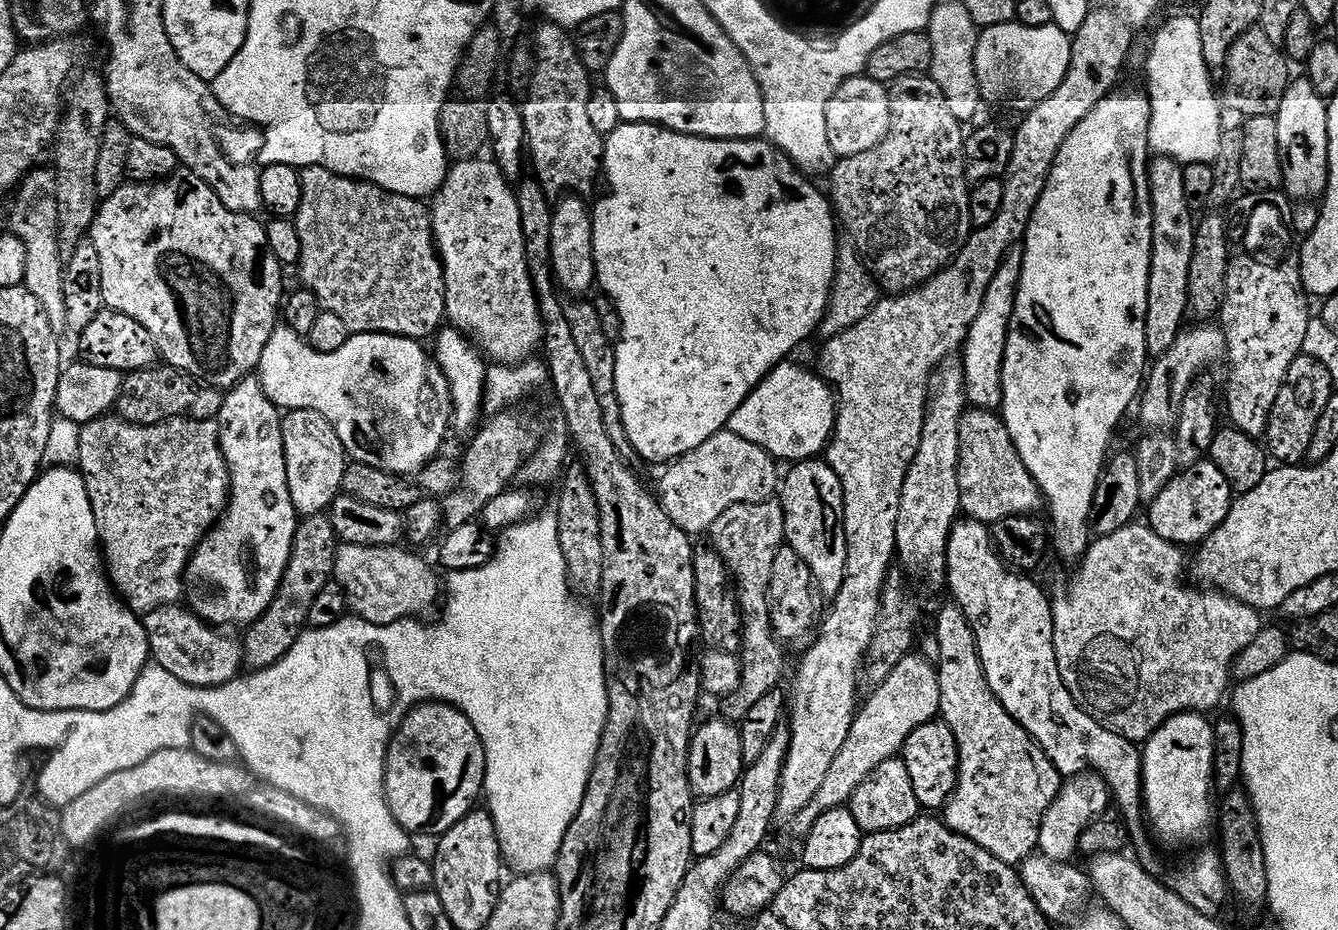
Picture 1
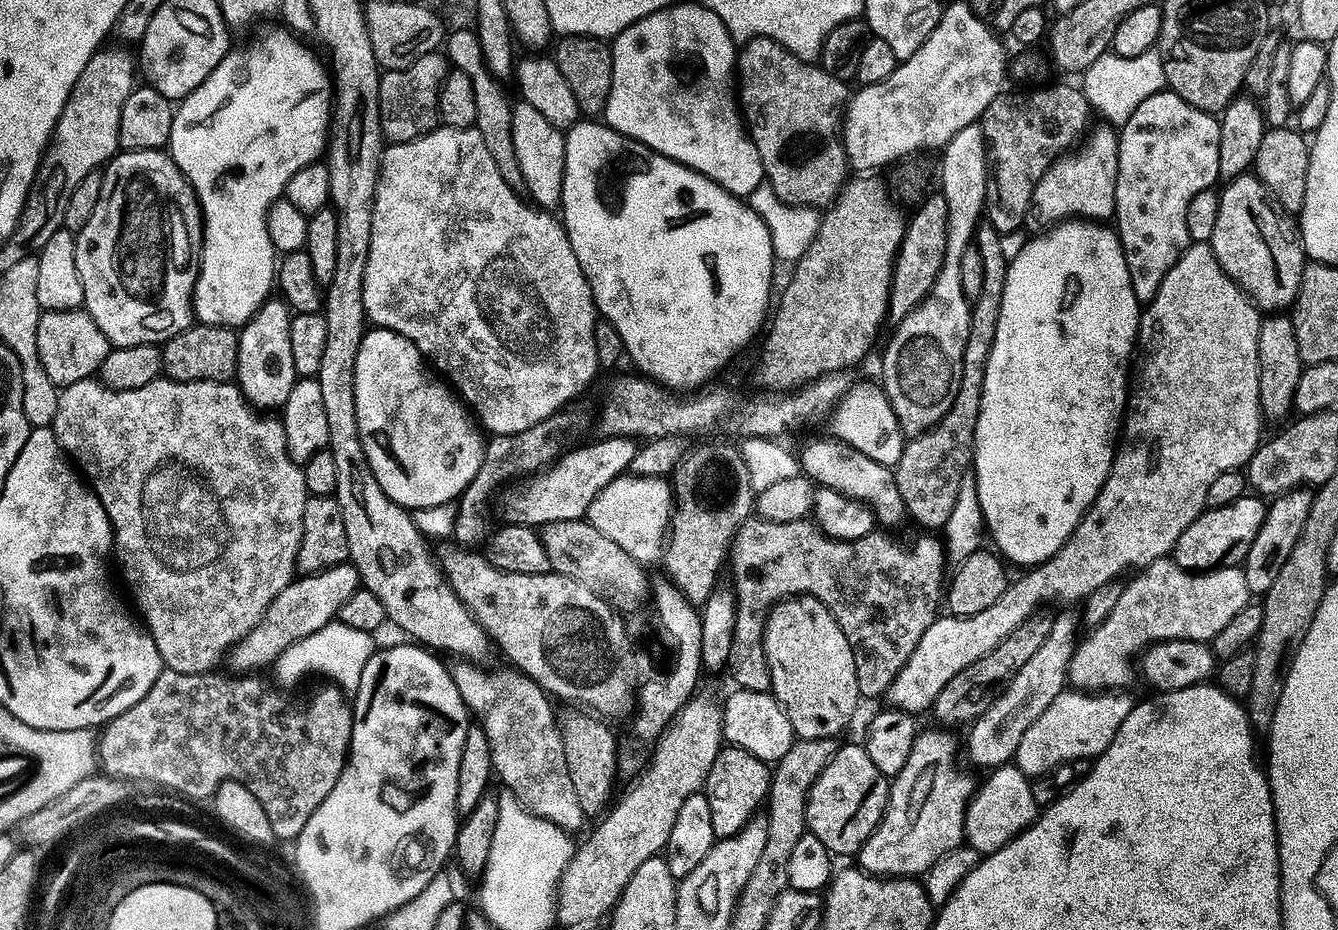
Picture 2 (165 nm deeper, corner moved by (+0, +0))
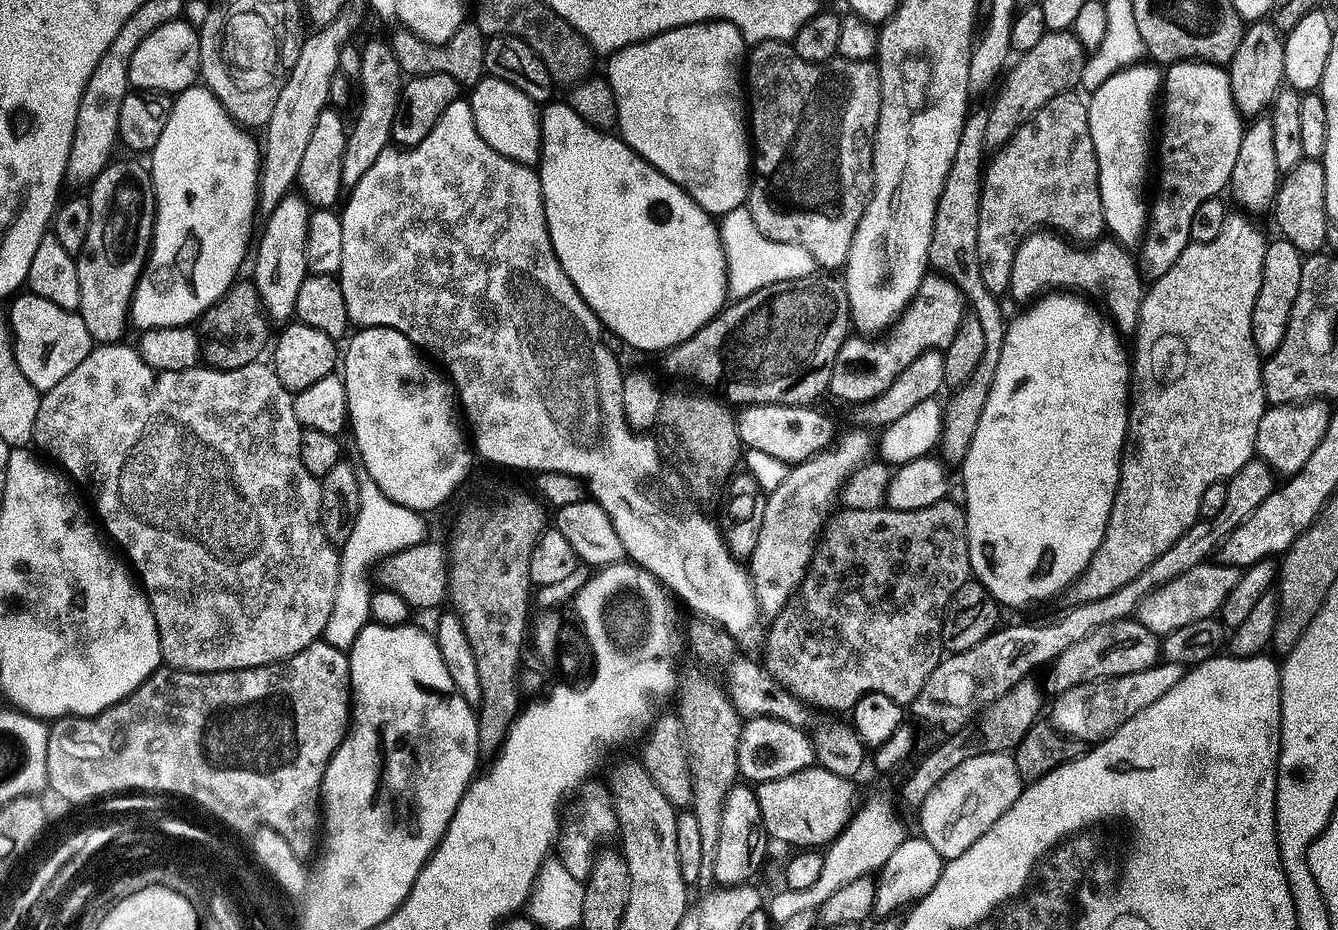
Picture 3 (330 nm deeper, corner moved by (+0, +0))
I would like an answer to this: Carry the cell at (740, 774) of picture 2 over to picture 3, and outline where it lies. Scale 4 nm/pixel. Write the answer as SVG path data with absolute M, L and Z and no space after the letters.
M737 786L730 790L722 810L722 832L718 841L718 858L715 859L714 874L716 884L725 888L738 888L747 885L760 872L764 859L768 856L770 837L764 829L762 806L758 806L756 788Z

